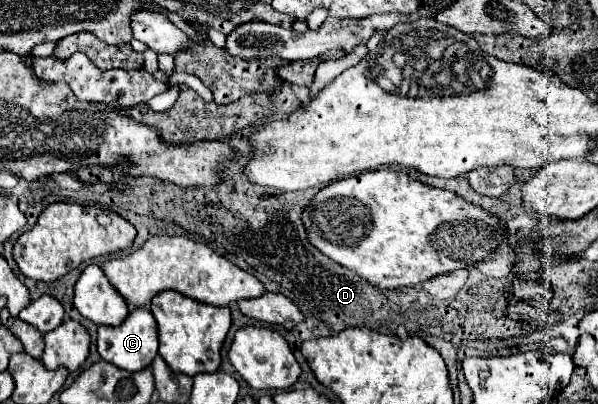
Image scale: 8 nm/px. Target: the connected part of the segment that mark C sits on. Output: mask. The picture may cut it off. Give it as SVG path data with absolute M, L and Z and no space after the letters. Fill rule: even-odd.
M144 308L144 310L134 310L128 314L128 318L120 326L100 326L98 328L98 354L128 372L138 372L144 370L152 364L154 356L158 354L158 328L154 314Z

